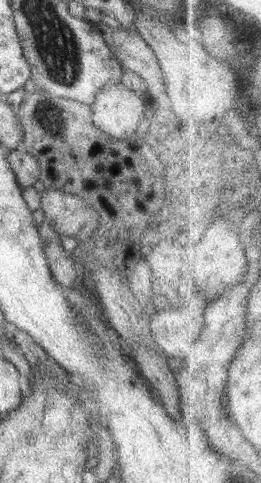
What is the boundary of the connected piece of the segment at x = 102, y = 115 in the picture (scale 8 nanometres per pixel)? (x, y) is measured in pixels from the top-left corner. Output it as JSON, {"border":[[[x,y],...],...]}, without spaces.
{"border":[[[110,83],[95,95],[95,101],[91,104],[92,122],[116,140],[127,140],[129,136],[135,138],[140,120],[149,115],[142,95],[136,95],[121,83]]]}

